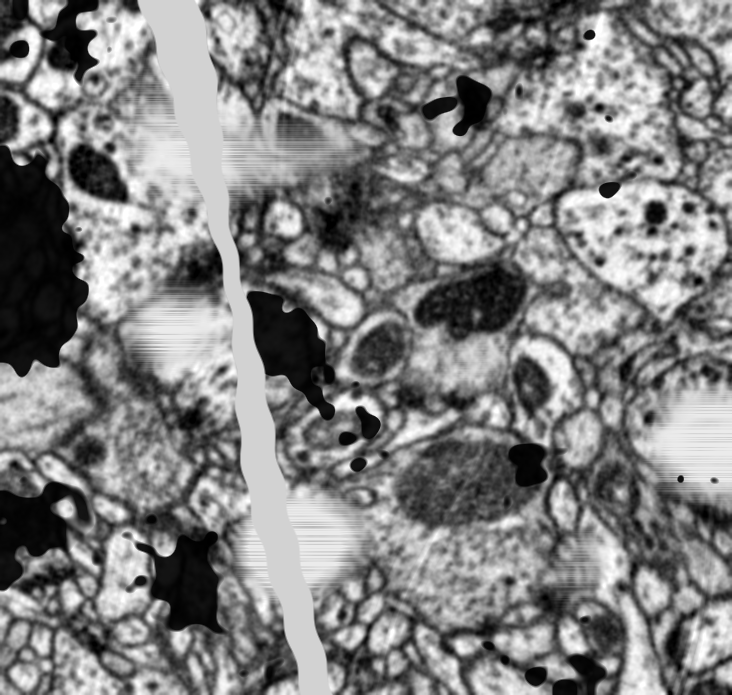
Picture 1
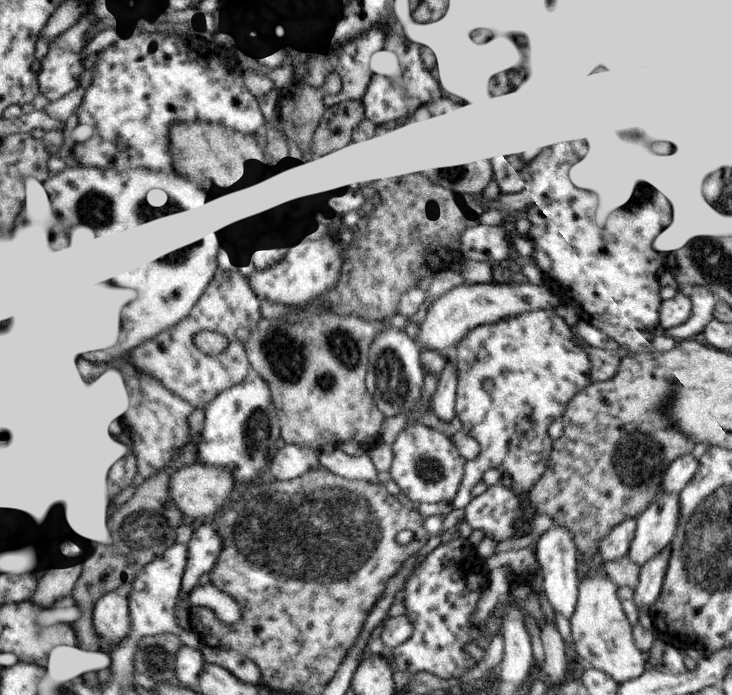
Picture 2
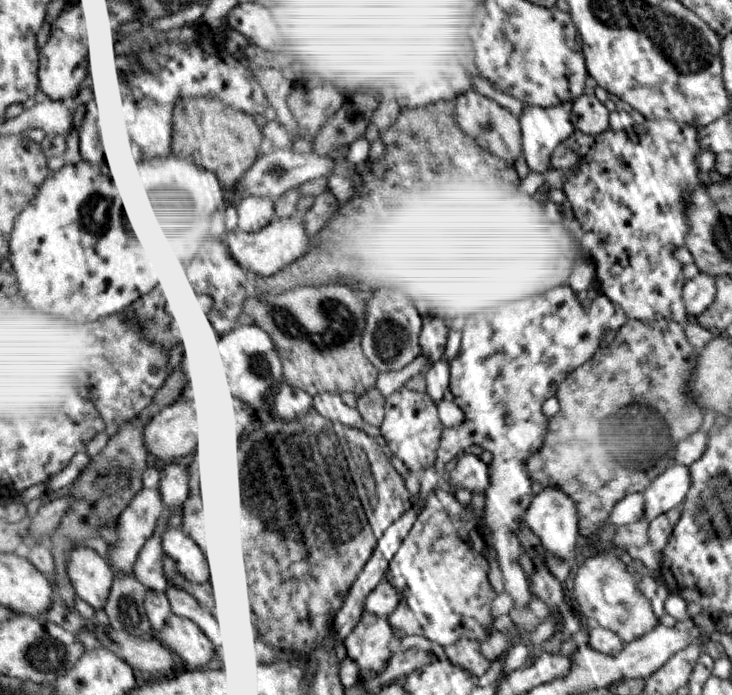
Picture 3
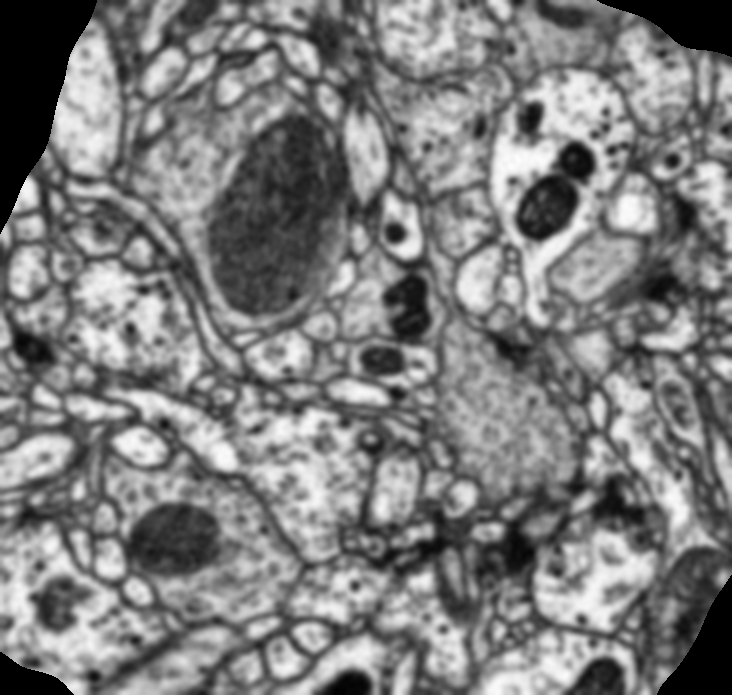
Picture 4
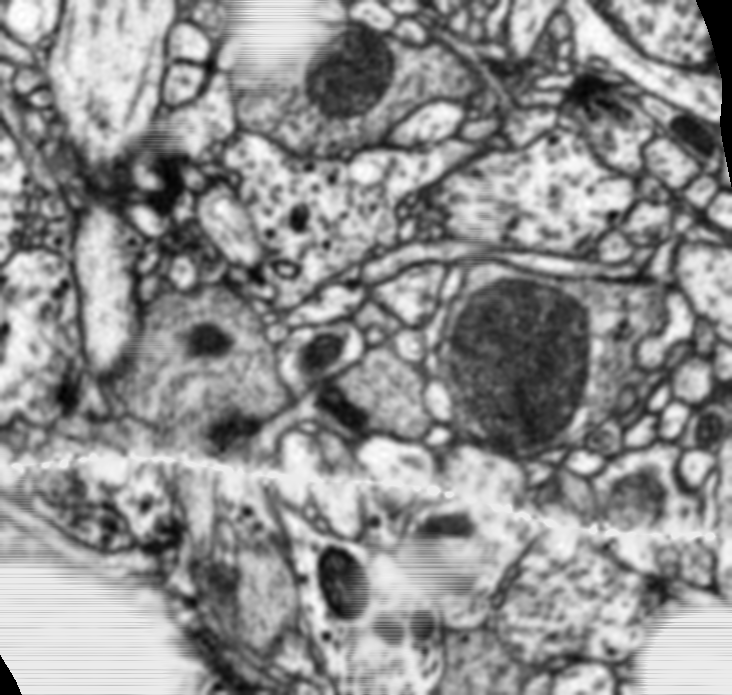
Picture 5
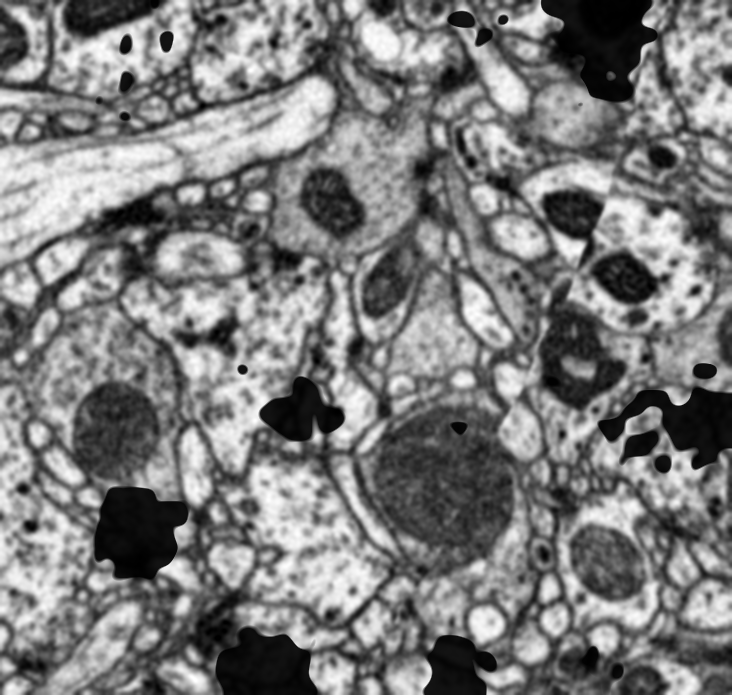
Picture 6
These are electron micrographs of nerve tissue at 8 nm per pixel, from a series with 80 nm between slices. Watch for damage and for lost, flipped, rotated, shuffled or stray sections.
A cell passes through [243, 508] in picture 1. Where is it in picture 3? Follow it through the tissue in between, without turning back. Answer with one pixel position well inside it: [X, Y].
[473, 475]

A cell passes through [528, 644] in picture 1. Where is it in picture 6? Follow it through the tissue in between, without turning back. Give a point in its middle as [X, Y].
[528, 648]

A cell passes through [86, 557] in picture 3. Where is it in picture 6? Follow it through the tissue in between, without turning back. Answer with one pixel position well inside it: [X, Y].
[603, 640]

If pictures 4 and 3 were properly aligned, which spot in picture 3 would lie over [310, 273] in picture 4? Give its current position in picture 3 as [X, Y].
[334, 441]

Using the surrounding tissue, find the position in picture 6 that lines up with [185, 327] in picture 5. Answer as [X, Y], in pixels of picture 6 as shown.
[309, 186]

